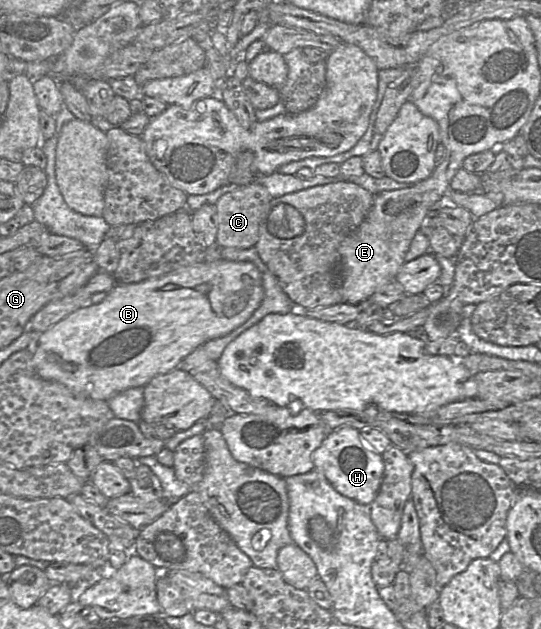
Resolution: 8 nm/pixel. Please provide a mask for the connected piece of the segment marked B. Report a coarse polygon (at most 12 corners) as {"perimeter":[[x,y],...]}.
{"perimeter":[[253,263],[118,284],[39,334],[32,367],[108,401],[245,323]]}

